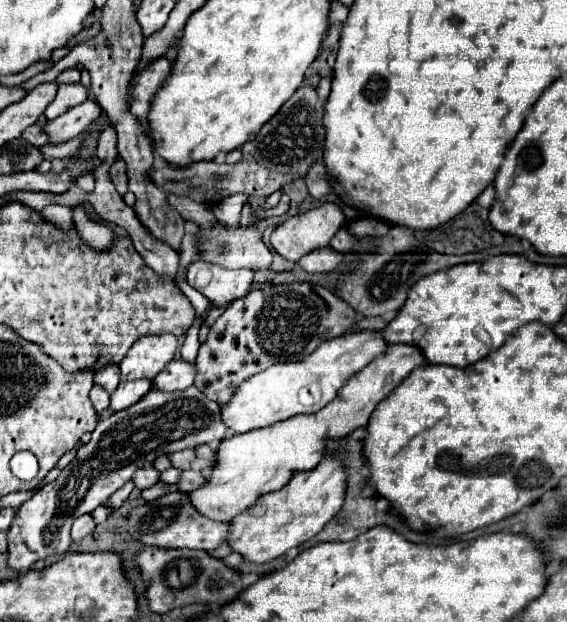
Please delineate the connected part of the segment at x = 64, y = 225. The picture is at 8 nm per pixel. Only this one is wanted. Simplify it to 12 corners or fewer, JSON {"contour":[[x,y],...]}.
{"contour":[[49,205],[41,217],[59,229],[71,229],[72,208]]}

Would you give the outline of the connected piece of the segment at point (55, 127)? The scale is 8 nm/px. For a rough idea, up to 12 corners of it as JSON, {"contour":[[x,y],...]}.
{"contour":[[95,99],[45,125],[49,143],[79,137],[103,109]]}

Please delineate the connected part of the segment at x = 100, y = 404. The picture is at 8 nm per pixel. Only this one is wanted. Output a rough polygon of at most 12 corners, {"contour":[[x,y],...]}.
{"contour":[[95,385],[89,393],[97,413],[109,407],[109,393]]}

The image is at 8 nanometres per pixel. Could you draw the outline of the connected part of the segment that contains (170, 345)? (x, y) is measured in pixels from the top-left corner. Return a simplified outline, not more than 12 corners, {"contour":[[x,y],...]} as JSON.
{"contour":[[175,335],[139,337],[121,381],[153,379],[173,359]]}

